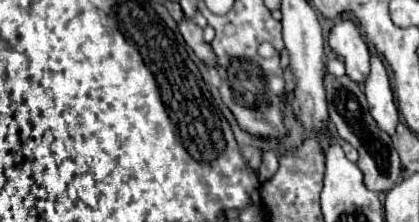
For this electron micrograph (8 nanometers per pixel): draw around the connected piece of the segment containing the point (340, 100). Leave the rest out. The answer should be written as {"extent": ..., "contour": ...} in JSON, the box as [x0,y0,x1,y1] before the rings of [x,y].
{"extent":[325,74,401,192],"contour":[[[325,74],[325,90],[327,90],[327,104],[329,104],[329,118],[337,128],[337,134],[349,142],[353,148],[357,148],[359,152],[359,170],[363,172],[363,184],[367,186],[367,190],[371,192],[389,192],[401,176],[401,162],[399,156],[393,148],[391,136],[383,134],[383,130],[379,130],[377,122],[371,118],[369,108],[367,108],[367,100],[363,94],[363,86],[353,82],[347,76],[335,78],[331,74]]]}

